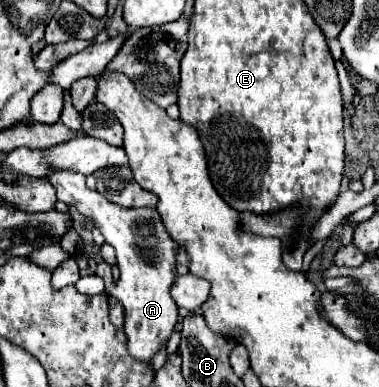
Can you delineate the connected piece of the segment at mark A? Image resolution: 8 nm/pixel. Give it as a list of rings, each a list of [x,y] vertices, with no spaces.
[[[50,169],[48,177],[44,177],[44,179],[48,179],[48,183],[56,189],[58,201],[76,207],[84,217],[92,219],[92,223],[106,237],[106,243],[114,247],[116,259],[118,259],[118,269],[120,269],[118,283],[113,280],[112,269],[105,262],[98,263],[96,275],[104,280],[106,293],[116,297],[122,303],[122,307],[124,307],[124,333],[126,333],[126,341],[128,341],[126,347],[128,347],[130,357],[136,359],[136,361],[152,363],[154,355],[170,339],[170,335],[174,331],[174,325],[178,321],[178,307],[176,307],[174,299],[170,297],[170,287],[172,287],[172,281],[176,277],[176,259],[174,259],[174,255],[176,255],[176,251],[180,247],[170,239],[170,235],[166,233],[166,229],[164,229],[164,225],[160,221],[160,215],[154,209],[126,209],[126,207],[114,205],[114,203],[106,201],[98,191],[88,189],[84,185],[86,177],[80,175],[80,173],[68,173],[68,171]]]

